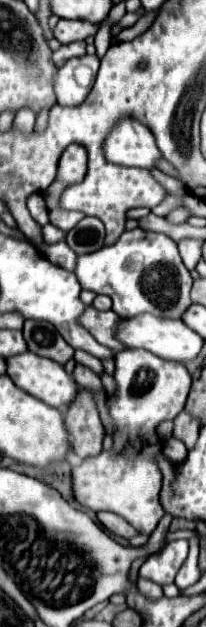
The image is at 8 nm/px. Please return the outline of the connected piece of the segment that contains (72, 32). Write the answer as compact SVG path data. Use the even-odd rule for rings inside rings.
M60 19L60 23L54 29L54 37L60 43L74 43L74 41L84 41L86 37L94 37L98 31L96 25L86 23L86 21L68 21L68 19Z

